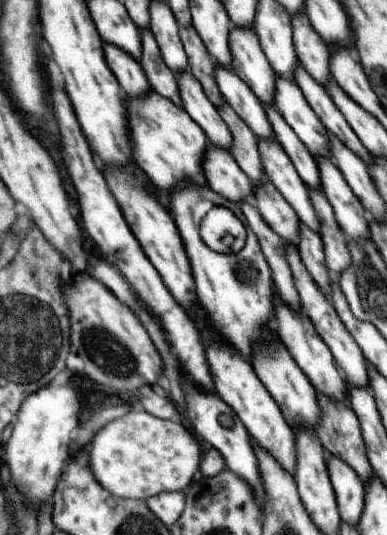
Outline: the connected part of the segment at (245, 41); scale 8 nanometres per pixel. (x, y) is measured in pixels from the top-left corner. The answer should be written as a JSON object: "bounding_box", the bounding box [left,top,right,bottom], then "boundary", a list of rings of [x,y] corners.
{"bounding_box":[229,26,275,103],"boundary":[[[233,26],[229,35],[230,69],[260,99],[272,103],[275,73],[271,69],[257,34],[251,28]]]}

